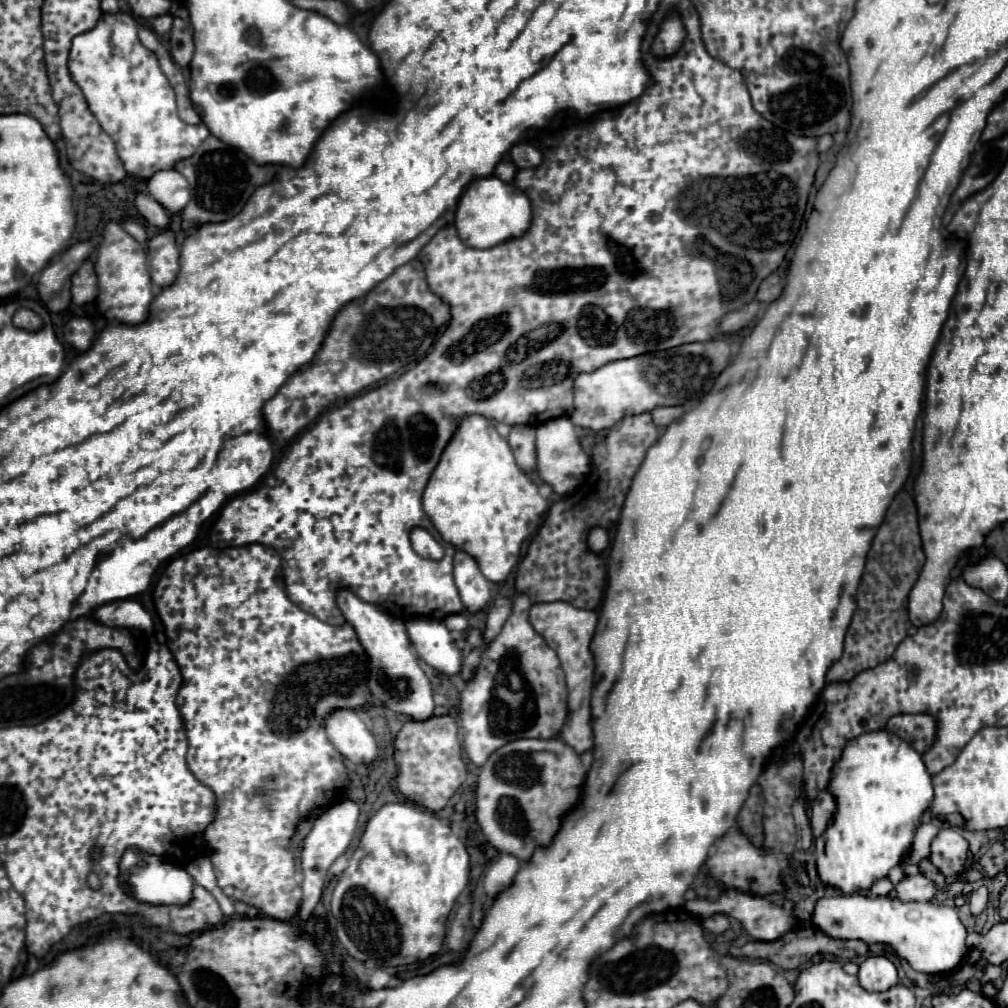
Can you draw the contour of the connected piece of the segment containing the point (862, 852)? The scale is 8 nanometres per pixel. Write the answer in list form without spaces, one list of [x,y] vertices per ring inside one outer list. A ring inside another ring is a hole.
[[[880,730],[862,734],[848,742],[842,758],[834,766],[830,790],[836,796],[838,808],[832,824],[816,840],[818,876],[824,884],[840,888],[844,894],[868,890],[876,880],[884,878],[890,868],[898,866],[908,856],[916,828],[920,824],[920,816],[928,810],[934,798],[932,776],[928,774],[922,756],[908,742],[890,734],[888,730]]]

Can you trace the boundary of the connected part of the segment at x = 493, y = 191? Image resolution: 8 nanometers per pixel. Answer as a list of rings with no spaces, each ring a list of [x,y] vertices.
[[[496,176],[476,178],[468,184],[460,198],[460,206],[456,208],[454,226],[460,240],[472,248],[492,248],[508,238],[522,236],[532,218],[532,206],[524,192],[520,192],[514,184],[506,184]]]

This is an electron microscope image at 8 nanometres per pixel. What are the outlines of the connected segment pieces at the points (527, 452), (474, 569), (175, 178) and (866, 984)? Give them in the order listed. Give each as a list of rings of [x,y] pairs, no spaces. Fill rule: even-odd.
[[[512,426],[508,444],[514,452],[518,466],[530,474],[536,468],[536,448],[534,448],[534,428],[532,426]]]
[[[458,550],[454,556],[454,582],[470,614],[488,606],[492,598],[490,582],[480,574],[476,560],[462,550]]]
[[[160,170],[160,174],[154,174],[146,182],[146,188],[168,212],[180,212],[190,200],[188,180],[176,170]]]
[[[868,956],[860,964],[860,984],[868,992],[884,992],[898,984],[896,966],[886,956]]]

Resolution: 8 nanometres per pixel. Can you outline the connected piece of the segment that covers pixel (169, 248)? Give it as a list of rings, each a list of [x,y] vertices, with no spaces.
[[[162,230],[148,242],[148,260],[150,260],[150,276],[152,282],[166,288],[176,280],[180,270],[178,264],[180,248],[176,244],[176,236],[172,230]]]

